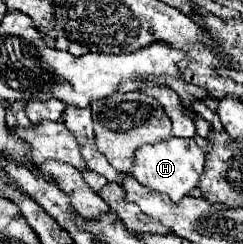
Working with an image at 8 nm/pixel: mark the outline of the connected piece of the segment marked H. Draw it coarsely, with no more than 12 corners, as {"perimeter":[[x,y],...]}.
{"perimeter":[[193,138],[141,146],[131,174],[179,202],[199,186]]}

